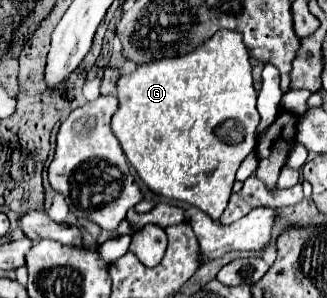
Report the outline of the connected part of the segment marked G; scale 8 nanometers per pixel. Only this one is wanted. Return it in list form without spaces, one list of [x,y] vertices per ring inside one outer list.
[[[221,30],[185,56],[151,60],[129,74],[121,74],[117,80],[117,100],[119,106],[111,118],[111,130],[139,178],[153,192],[197,206],[209,218],[219,220],[227,208],[235,172],[257,144],[257,92],[253,88],[251,62],[243,36],[233,30]]]

